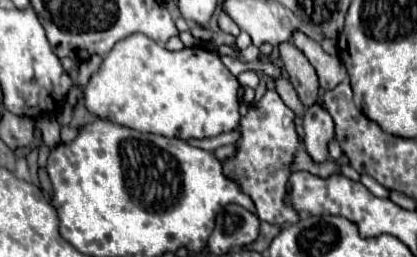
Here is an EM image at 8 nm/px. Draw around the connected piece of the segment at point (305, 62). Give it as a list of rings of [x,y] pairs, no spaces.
[[[283,43],[279,47],[281,51],[281,61],[287,67],[289,73],[289,81],[293,83],[301,103],[305,107],[317,105],[319,99],[319,81],[317,81],[317,73],[313,69],[313,65],[309,63],[309,59],[305,59],[305,55],[293,45],[293,43]]]

